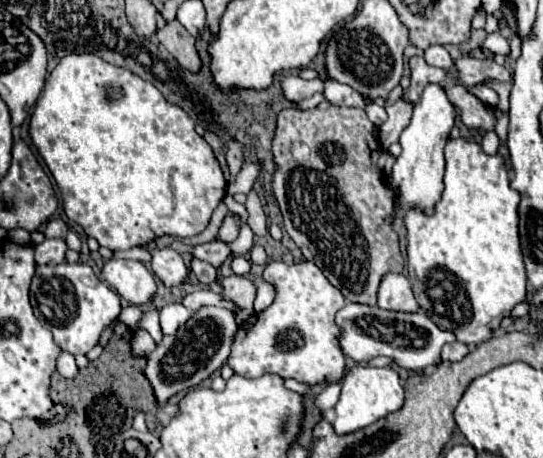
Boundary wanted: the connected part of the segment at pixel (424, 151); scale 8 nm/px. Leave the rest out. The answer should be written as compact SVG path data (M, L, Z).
M427 85L421 101L413 109L413 119L409 127L401 133L401 155L397 157L393 171L389 175L389 187L395 191L395 205L399 211L419 209L421 213L431 215L443 193L443 171L445 159L443 149L449 139L449 133L455 125L455 107L449 103L445 91L439 85Z

